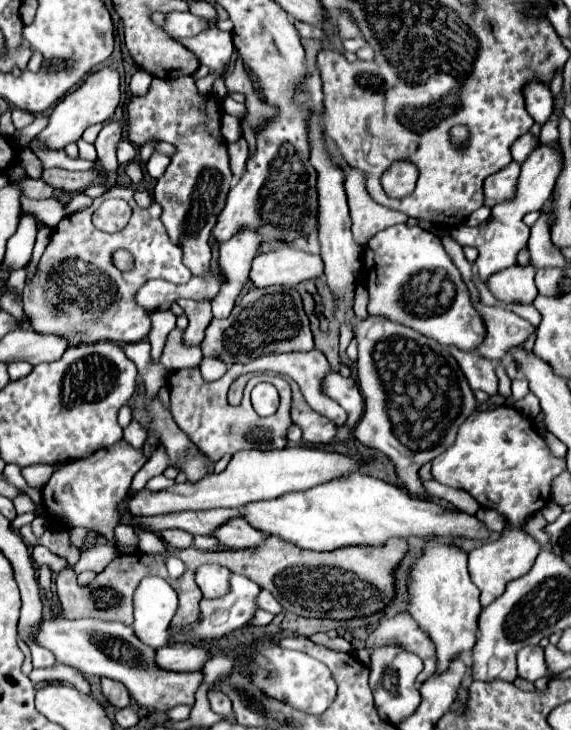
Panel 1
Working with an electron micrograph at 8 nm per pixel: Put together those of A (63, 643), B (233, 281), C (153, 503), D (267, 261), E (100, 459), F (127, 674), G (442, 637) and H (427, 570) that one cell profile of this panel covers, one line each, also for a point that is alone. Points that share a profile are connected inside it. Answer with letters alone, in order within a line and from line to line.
A F
B
C
D
E
G H

